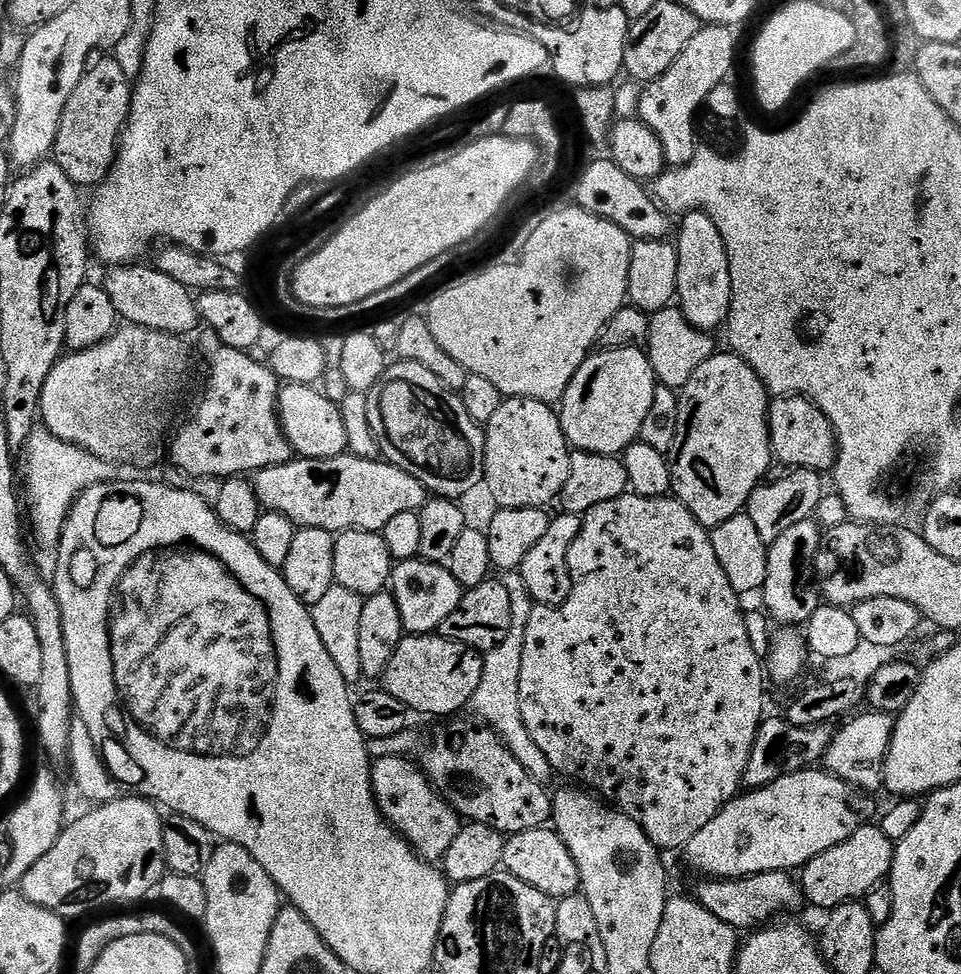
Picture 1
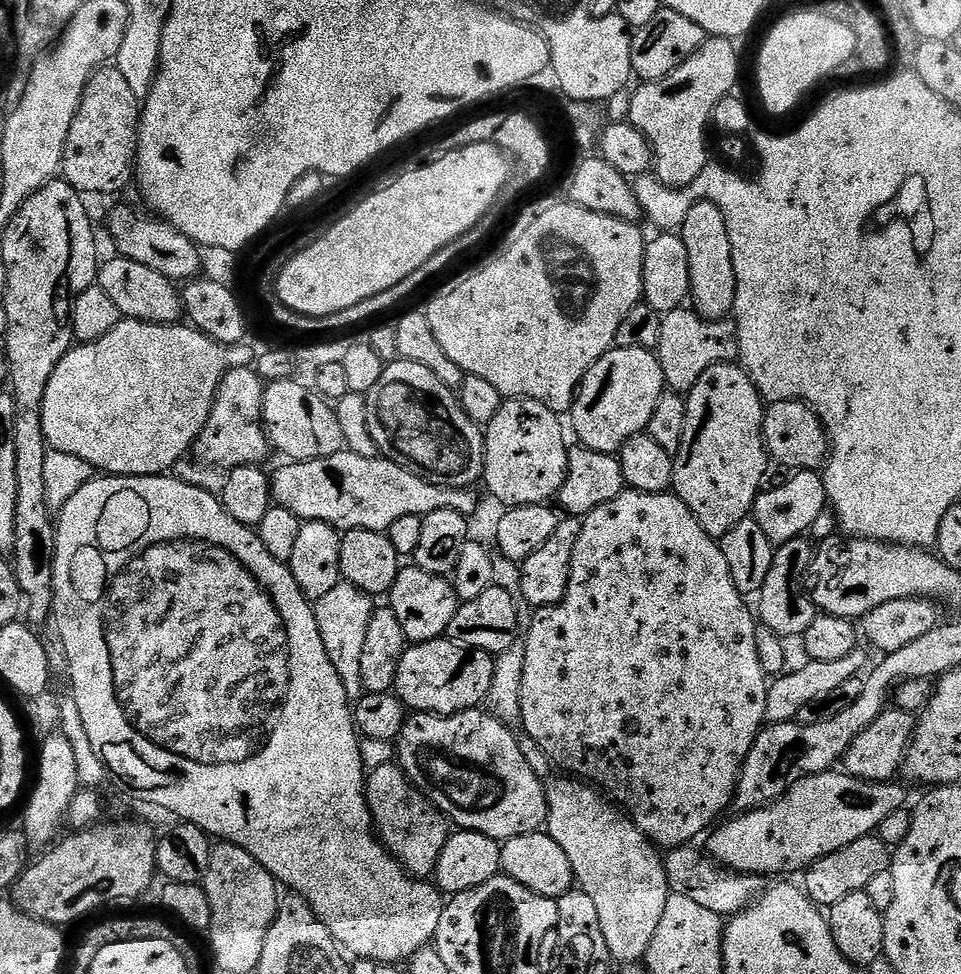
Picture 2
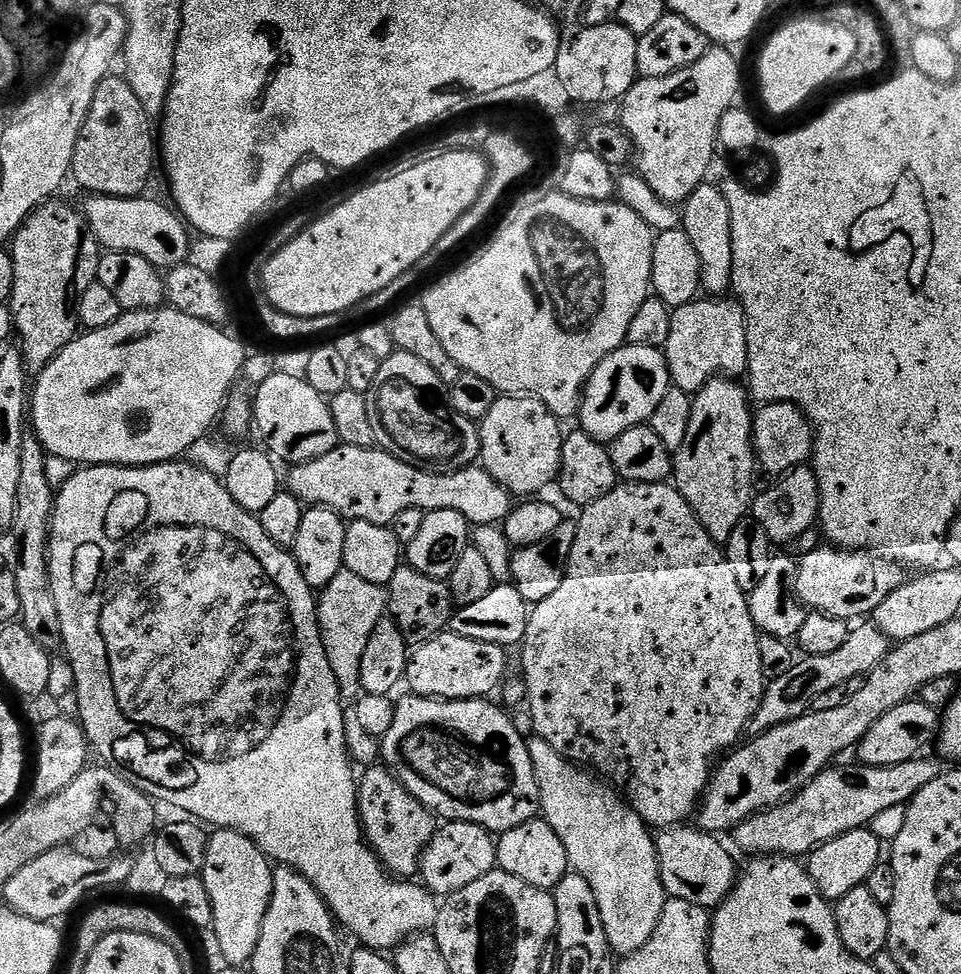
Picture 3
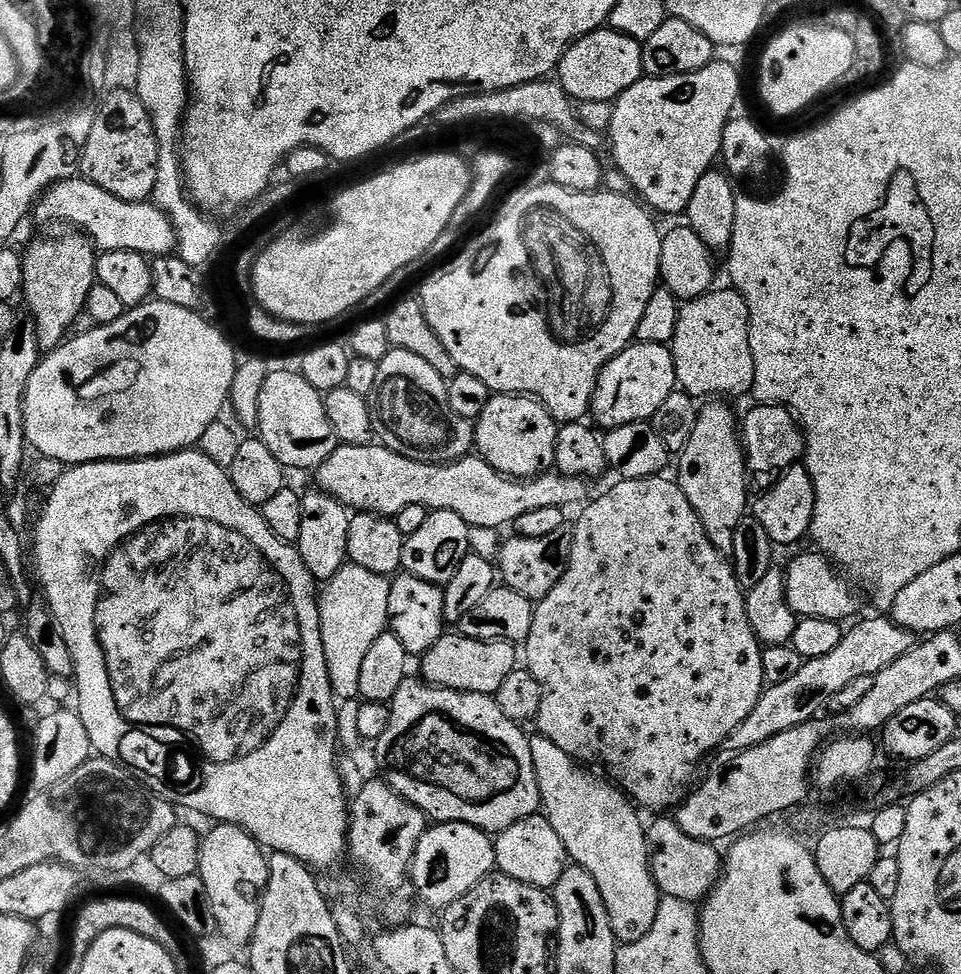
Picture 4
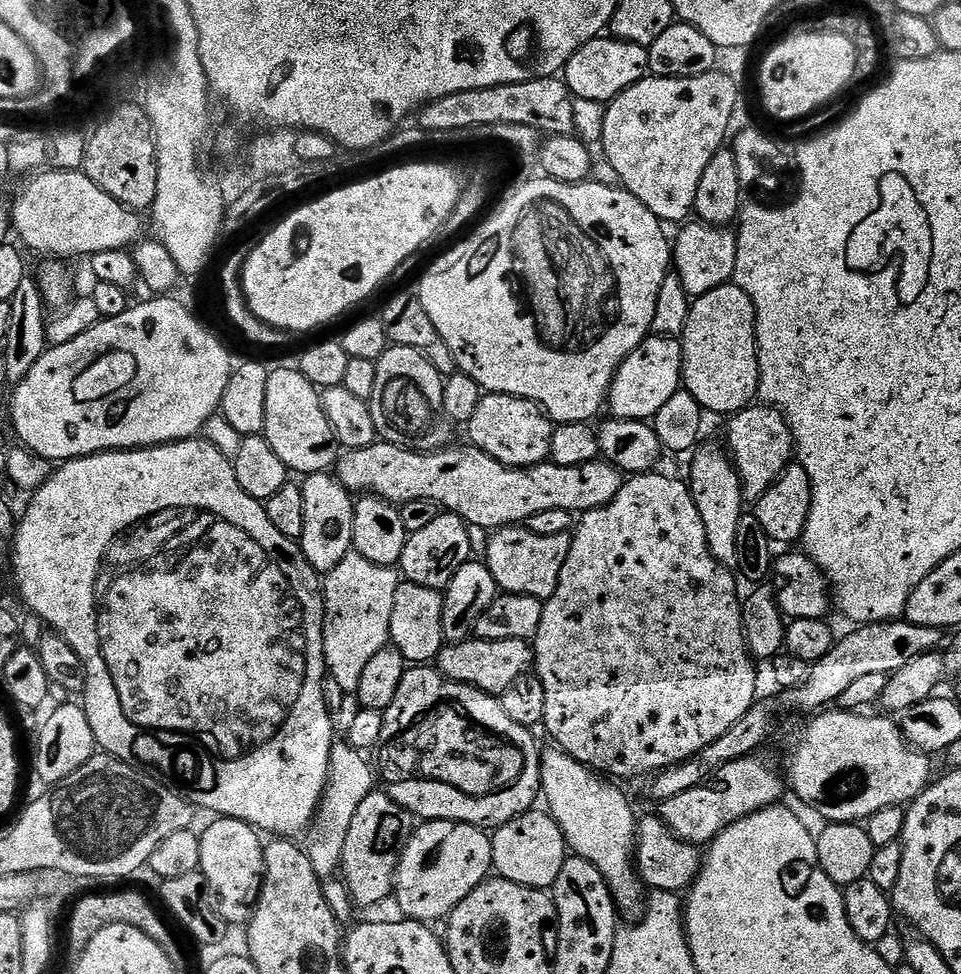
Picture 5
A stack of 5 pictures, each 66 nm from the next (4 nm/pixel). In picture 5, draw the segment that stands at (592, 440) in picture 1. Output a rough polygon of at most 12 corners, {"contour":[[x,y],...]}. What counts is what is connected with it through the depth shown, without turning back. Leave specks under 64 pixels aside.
{"contour":[[649,335],[622,362],[606,408],[651,421],[682,388],[679,339]]}

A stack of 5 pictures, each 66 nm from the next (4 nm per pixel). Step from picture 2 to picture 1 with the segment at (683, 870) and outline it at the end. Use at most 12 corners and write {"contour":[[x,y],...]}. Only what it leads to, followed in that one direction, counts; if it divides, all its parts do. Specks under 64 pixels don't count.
{"contour":[[788,872],[704,878],[694,899],[756,930],[801,903]]}

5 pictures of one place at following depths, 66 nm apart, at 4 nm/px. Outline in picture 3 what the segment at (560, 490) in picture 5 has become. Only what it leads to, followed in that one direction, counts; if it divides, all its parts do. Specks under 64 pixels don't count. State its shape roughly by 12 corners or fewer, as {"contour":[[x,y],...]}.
{"contour":[[340,444],[286,488],[345,521],[458,510],[499,525],[514,497],[482,466],[429,472]]}

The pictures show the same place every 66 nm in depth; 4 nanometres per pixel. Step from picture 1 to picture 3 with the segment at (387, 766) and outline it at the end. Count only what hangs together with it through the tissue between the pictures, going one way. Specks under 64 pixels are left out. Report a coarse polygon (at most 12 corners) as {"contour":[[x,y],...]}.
{"contour":[[384,766],[363,769],[360,826],[396,878],[412,878],[438,827]]}

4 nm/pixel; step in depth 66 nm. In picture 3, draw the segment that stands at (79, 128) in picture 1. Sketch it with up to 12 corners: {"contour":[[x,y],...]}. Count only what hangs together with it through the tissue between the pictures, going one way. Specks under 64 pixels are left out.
{"contour":[[109,74],[74,146],[72,180],[141,195],[158,164],[154,124]]}

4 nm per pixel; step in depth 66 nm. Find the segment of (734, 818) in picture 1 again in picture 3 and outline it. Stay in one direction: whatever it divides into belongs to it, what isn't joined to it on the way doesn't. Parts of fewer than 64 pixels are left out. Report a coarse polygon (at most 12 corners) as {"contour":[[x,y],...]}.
{"contour":[[939,759],[829,766],[734,830],[752,858],[807,857],[940,776]]}

